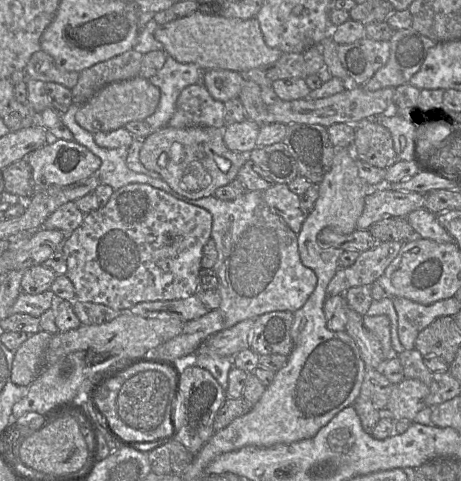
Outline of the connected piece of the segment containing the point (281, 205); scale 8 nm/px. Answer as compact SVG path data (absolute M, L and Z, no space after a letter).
M274 184L263 191L263 199L270 210L280 216L294 233L300 232L309 214L300 196L290 191L286 184Z

